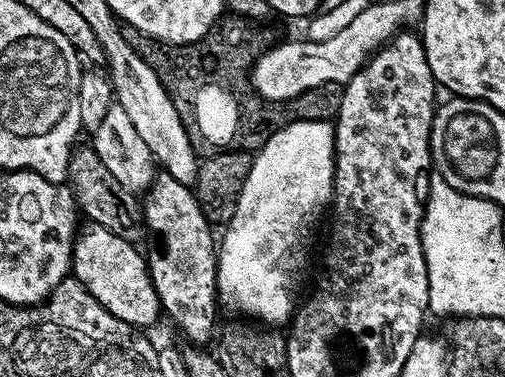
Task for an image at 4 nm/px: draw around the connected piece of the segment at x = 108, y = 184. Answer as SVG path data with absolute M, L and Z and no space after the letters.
M91 147L74 148L69 156L69 175L67 178L69 190L75 195L77 208L82 214L89 216L88 220L99 227L107 227L111 235L119 235L119 239L141 243L146 240L145 214L138 194L132 193L111 171L107 171L103 159Z

